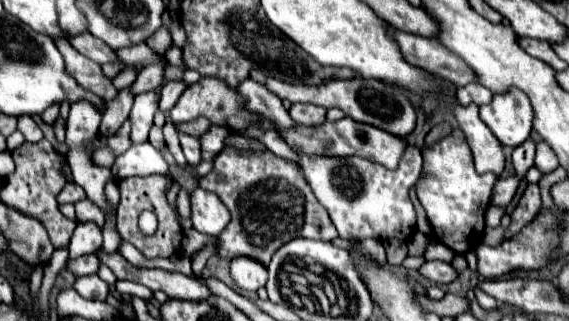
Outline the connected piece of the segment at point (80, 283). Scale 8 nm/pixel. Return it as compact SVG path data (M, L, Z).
M97 274L77 278L73 288L87 300L105 300L109 294L109 286Z

